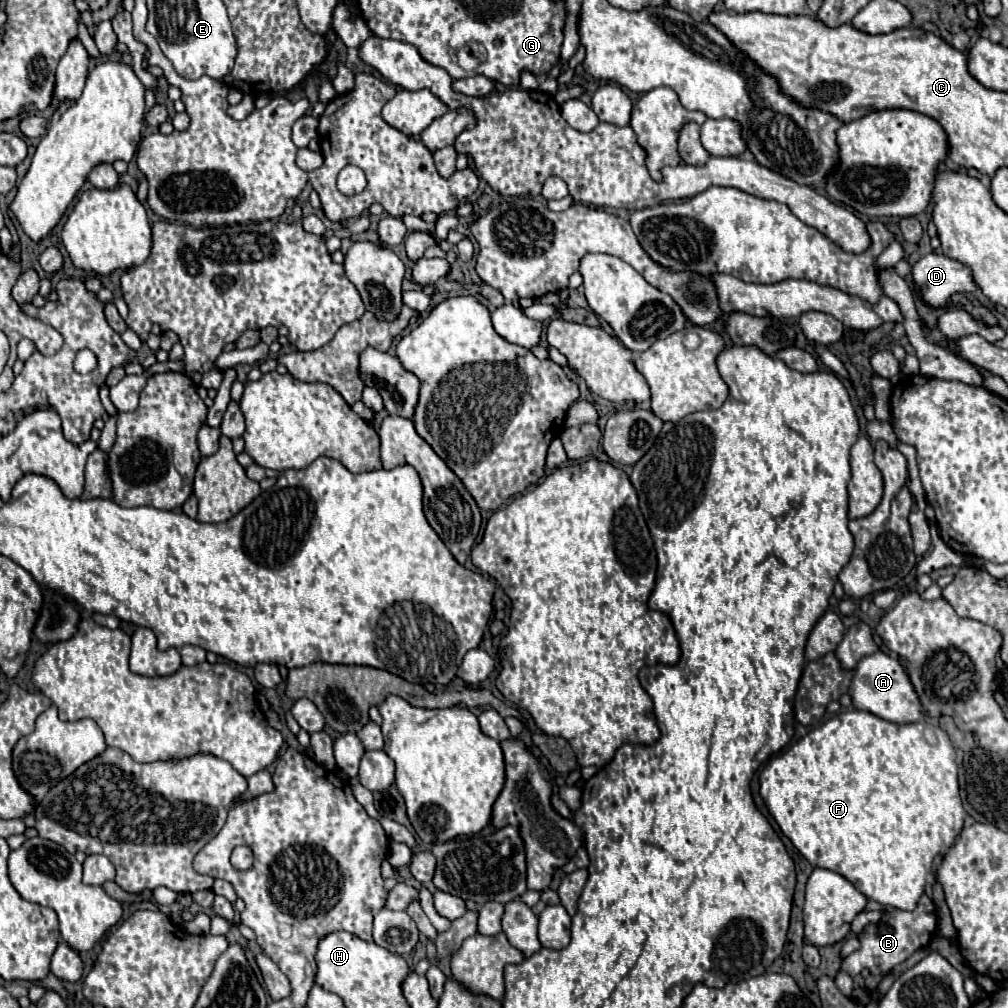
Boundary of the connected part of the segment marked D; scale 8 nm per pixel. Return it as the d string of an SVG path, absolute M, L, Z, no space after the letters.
M930 252L930 254L922 256L912 266L912 278L914 278L916 288L920 290L922 300L926 304L930 304L932 308L942 308L954 292L974 292L976 290L974 280L970 278L970 268L968 266L962 266L956 260L950 260L948 256L944 256L940 252Z

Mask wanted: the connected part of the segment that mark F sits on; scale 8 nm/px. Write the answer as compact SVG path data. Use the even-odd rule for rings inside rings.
M846 710L846 712L836 714L832 720L824 722L822 726L814 728L812 732L808 732L800 742L796 742L784 754L770 760L766 764L766 768L762 770L762 774L760 774L760 794L766 802L772 818L778 822L780 830L792 840L792 844L798 848L798 852L812 866L828 868L828 870L834 870L834 872L842 874L866 898L876 900L882 906L894 906L894 908L900 908L900 910L914 910L916 904L918 904L918 898L924 894L926 878L932 870L934 856L948 850L954 844L954 840L960 834L962 824L964 824L967 816L964 808L962 808L962 800L960 800L960 792L958 792L958 772L956 772L954 756L956 756L956 752L954 752L954 746L948 740L948 734L942 728L926 722L924 718L920 718L918 722L912 722L912 724L894 724L894 722L878 718L870 712Z

